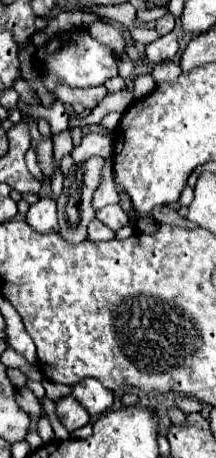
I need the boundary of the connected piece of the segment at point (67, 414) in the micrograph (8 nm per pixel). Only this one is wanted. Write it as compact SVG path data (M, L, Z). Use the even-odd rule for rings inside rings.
M65 396L57 402L57 416L61 418L63 426L73 432L77 428L83 428L85 424L89 424L89 414L87 410L73 398L73 396Z

